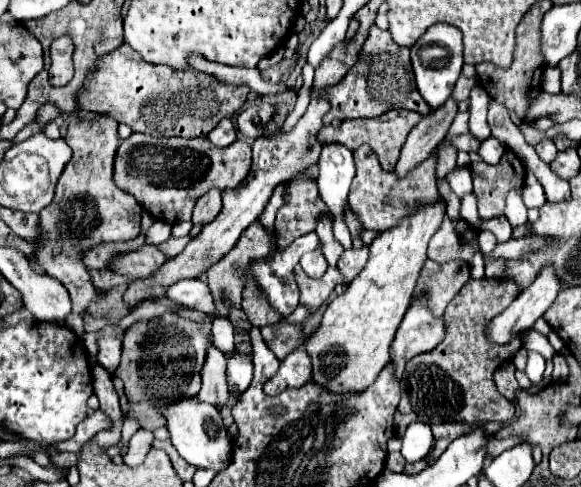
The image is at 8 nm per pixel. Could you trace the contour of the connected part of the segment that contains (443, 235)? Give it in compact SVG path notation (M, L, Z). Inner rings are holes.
M444 216L440 230L432 238L428 246L428 258L434 262L448 262L448 260L458 260L459 262L470 263L474 256L474 248L463 246L458 242L458 236L454 232L454 224L448 216Z

